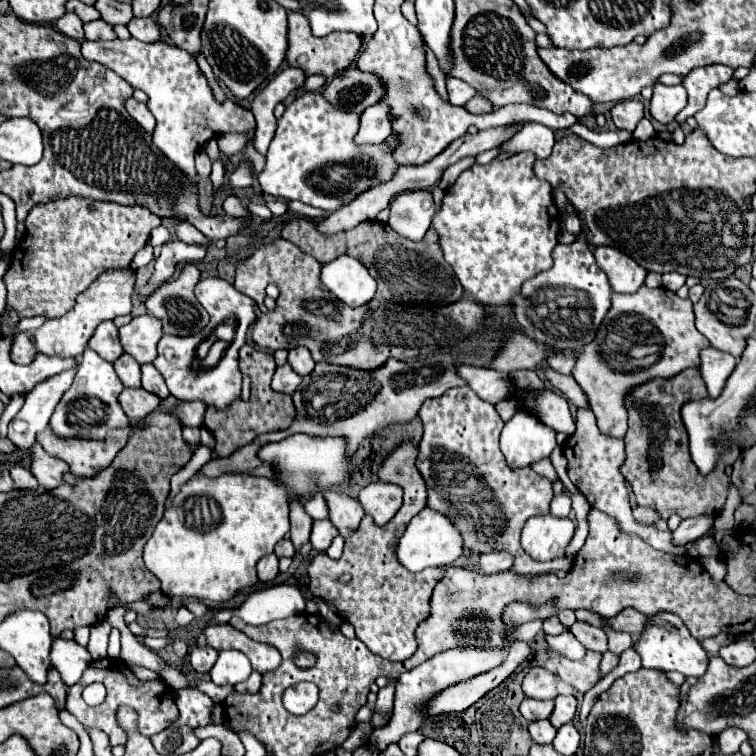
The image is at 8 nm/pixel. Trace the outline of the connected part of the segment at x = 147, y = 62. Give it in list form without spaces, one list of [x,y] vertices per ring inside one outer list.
[[[113,39],[113,41],[81,41],[81,53],[89,61],[101,61],[105,67],[113,69],[119,77],[123,77],[133,89],[141,89],[147,93],[147,107],[157,119],[157,127],[153,131],[155,147],[193,183],[197,185],[195,171],[195,153],[197,149],[209,141],[211,137],[225,133],[243,133],[247,135],[247,143],[241,151],[241,159],[251,165],[253,175],[259,175],[265,165],[265,157],[253,149],[253,129],[255,119],[253,113],[239,103],[225,97],[225,101],[217,101],[207,77],[201,73],[195,57],[175,45],[165,41],[143,43],[137,39]]]

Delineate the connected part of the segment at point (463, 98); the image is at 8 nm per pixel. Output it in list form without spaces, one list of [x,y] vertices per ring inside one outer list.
[[[447,75],[447,95],[449,95],[451,105],[465,105],[475,93],[477,91],[469,83]]]

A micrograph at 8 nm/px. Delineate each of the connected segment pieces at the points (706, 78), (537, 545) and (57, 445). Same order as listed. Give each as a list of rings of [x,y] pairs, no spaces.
[[[711,65],[711,67],[703,67],[703,69],[693,69],[681,83],[681,85],[685,85],[685,91],[689,95],[687,107],[675,117],[675,121],[683,123],[687,117],[691,117],[699,109],[703,109],[709,91],[715,89],[717,85],[729,81],[731,77],[733,77],[733,69],[723,67],[723,65]]]
[[[551,515],[531,517],[521,533],[525,553],[535,561],[551,561],[565,557],[565,549],[573,539],[575,525],[571,519],[557,519]]]
[[[133,425],[113,431],[107,437],[107,441],[81,441],[81,439],[63,441],[55,437],[51,429],[45,429],[43,433],[39,433],[37,441],[43,445],[47,453],[63,459],[75,477],[95,477],[101,471],[105,471],[107,465],[111,465],[111,461],[115,459],[115,455],[123,449],[131,433],[131,427]]]

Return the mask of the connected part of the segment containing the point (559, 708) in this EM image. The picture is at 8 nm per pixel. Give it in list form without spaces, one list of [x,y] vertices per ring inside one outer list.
[[[557,695],[555,697],[555,709],[553,709],[549,721],[555,729],[559,729],[561,725],[569,723],[575,717],[575,711],[577,711],[577,701],[573,695]]]

